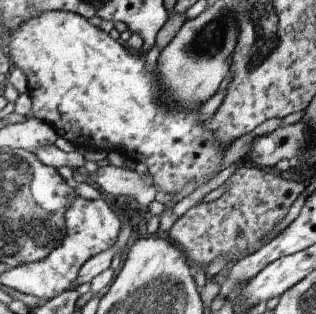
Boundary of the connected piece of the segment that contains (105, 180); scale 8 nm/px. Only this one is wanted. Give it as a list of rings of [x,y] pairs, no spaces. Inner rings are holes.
[[[112,165],[95,170],[93,174],[73,169],[73,178],[78,183],[88,183],[99,191],[121,199],[125,195],[134,196],[143,208],[155,201],[157,190],[150,174],[141,178],[135,170],[121,169]]]

